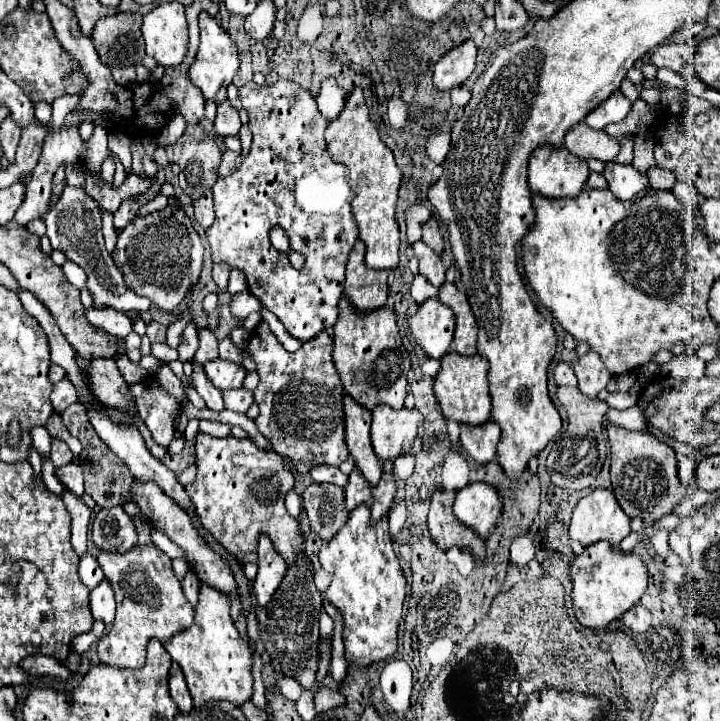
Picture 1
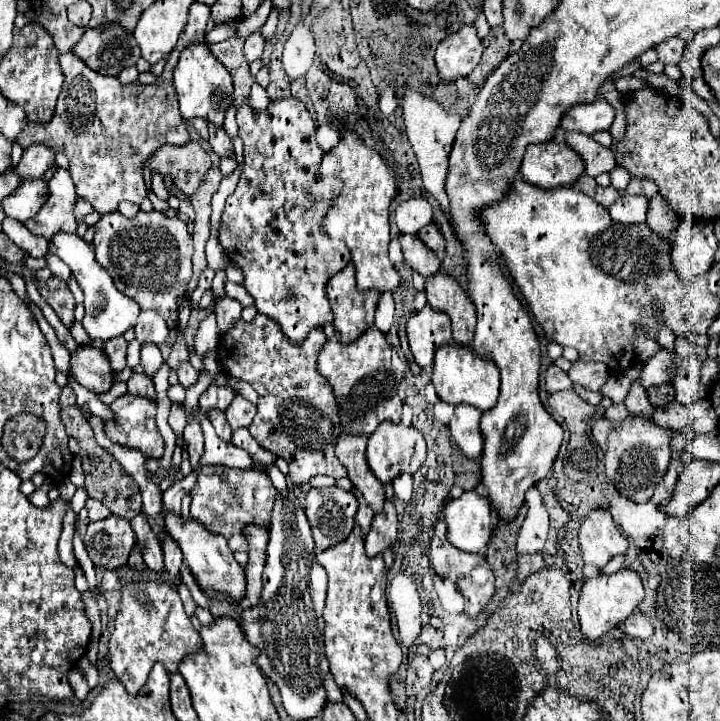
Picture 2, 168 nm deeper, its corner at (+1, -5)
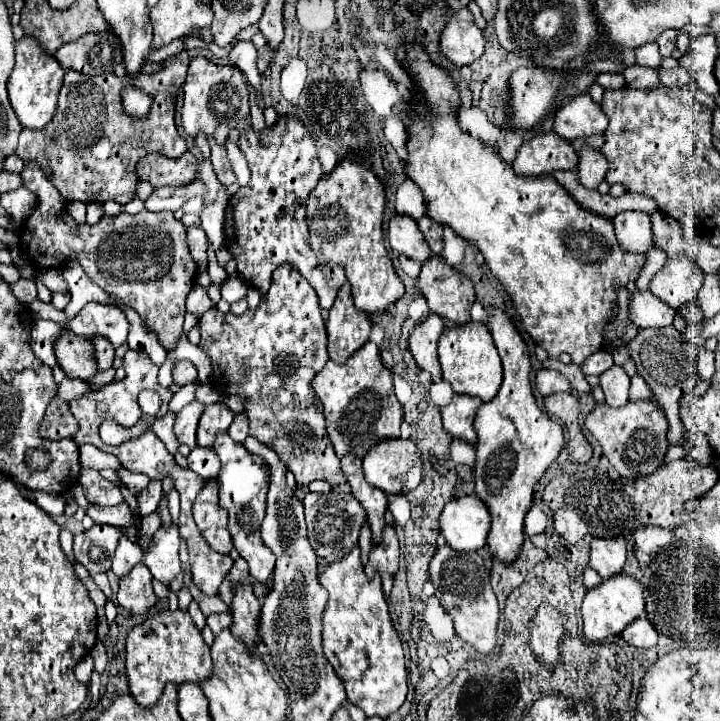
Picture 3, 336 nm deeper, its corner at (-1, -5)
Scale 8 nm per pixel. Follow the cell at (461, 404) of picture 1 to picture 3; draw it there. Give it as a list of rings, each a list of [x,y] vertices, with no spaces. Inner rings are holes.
[[[465,323],[447,327],[439,339],[439,361],[443,367],[443,379],[453,385],[455,393],[465,393],[479,397],[481,401],[491,401],[501,387],[501,363],[495,351],[495,343],[485,323]]]

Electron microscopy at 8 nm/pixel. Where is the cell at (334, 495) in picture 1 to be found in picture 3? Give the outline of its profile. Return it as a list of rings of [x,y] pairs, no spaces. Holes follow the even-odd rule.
[[[341,491],[307,493],[303,497],[303,507],[305,507],[305,521],[307,521],[307,537],[317,555],[319,565],[335,563],[343,559],[347,553],[351,553],[351,549],[357,545],[359,531],[365,523],[363,507],[355,503],[355,497],[351,493],[341,493]]]

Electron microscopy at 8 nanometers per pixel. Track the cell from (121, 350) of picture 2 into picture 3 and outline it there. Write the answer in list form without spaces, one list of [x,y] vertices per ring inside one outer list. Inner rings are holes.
[[[93,335],[91,343],[95,349],[97,369],[105,371],[105,369],[111,368],[113,359],[115,359],[115,347],[111,347],[111,343],[107,343],[107,337],[101,337],[101,335]]]

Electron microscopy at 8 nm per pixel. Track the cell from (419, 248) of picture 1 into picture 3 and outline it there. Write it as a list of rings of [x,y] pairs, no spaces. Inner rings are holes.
[[[393,213],[389,221],[389,245],[395,253],[407,255],[417,261],[425,261],[431,255],[431,249],[427,247],[427,241],[423,239],[423,233],[417,227],[417,221],[409,215]]]

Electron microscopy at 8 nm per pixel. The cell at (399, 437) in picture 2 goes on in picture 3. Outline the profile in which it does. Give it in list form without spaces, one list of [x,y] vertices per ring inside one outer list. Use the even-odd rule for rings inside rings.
[[[391,439],[365,455],[363,473],[369,485],[397,495],[409,493],[421,483],[421,465],[421,453],[411,439]]]

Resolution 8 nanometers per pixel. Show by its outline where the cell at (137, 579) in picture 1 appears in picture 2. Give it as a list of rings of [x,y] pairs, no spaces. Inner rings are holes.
[[[133,581],[129,587],[123,587],[121,607],[109,639],[109,663],[115,677],[131,695],[143,687],[155,661],[161,661],[165,669],[173,673],[177,671],[179,661],[199,647],[199,631],[191,625],[189,615],[183,611],[175,585],[165,581]]]

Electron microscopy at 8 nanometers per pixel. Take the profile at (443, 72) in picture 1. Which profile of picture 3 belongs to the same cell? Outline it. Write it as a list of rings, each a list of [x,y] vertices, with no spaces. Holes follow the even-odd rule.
[[[469,9],[457,11],[441,33],[441,53],[457,67],[477,61],[485,51],[483,31],[475,25]]]

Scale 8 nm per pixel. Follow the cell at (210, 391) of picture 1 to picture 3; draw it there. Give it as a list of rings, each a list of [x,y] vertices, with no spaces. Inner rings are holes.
[[[227,433],[217,435],[215,453],[221,461],[221,471],[217,475],[219,505],[223,509],[227,509],[227,513],[229,513],[227,529],[231,533],[231,541],[233,541],[237,553],[249,563],[251,575],[259,581],[269,579],[273,573],[273,567],[275,567],[275,555],[261,541],[261,533],[259,533],[261,521],[265,517],[265,495],[267,495],[267,487],[269,487],[267,463],[261,457],[251,455],[243,445],[235,443]]]

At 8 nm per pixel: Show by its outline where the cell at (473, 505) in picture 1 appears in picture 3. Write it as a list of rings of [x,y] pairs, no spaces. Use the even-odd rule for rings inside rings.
[[[477,495],[451,499],[439,517],[439,531],[455,551],[477,551],[487,541],[491,515]]]

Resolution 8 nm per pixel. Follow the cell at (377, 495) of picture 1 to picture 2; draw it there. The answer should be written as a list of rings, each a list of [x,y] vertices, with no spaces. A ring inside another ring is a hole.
[[[385,499],[383,511],[375,513],[373,523],[371,523],[371,531],[365,537],[365,553],[369,557],[383,553],[387,547],[391,547],[395,543],[395,537],[397,537],[395,505],[393,505],[393,499]]]

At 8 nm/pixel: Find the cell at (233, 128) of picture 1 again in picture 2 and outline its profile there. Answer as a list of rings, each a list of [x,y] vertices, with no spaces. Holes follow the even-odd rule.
[[[209,123],[209,143],[213,147],[213,151],[223,157],[223,155],[233,155],[233,141],[227,135],[225,127],[217,127],[213,123]]]

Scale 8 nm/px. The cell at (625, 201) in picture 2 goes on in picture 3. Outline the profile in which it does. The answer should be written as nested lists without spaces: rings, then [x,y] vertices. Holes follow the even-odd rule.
[[[623,211],[613,217],[613,227],[615,227],[619,247],[625,253],[647,255],[647,251],[653,247],[651,221],[649,221],[647,213]]]

